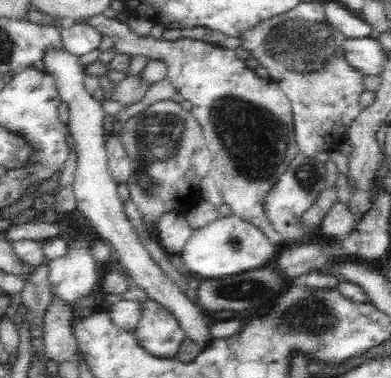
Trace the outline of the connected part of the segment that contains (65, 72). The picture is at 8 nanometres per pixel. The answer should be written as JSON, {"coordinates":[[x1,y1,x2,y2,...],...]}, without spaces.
{"coordinates":[[48,48,42,54,44,71,54,77,57,91,69,108,67,127,75,142,77,152,77,168,73,181,76,211,89,221,99,240,104,240,112,245,116,260,126,268,132,283,142,286,150,294,152,300,167,308,178,319,186,337,198,343,200,347,206,348,213,338,209,334,204,310,189,300,188,296,182,293,180,288,158,268,150,254,138,241,133,225,123,210,123,201,117,192,117,182,107,167,107,152,105,151,107,136,104,134,104,116,107,113,102,108,100,101,86,91,83,83,84,74,82,74,79,60,79,56,71,55,63,48]]}

